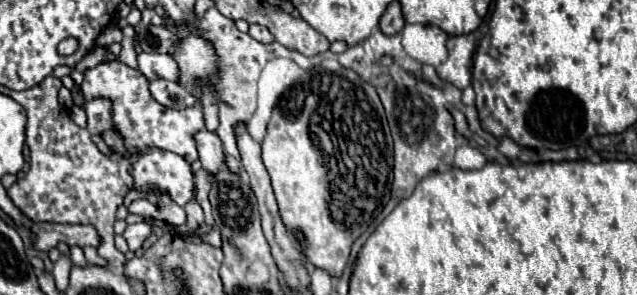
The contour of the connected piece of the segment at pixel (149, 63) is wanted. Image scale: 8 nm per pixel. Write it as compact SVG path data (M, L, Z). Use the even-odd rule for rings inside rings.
M143 52L137 56L137 60L139 60L139 72L145 74L147 80L165 78L165 80L177 82L181 76L181 70L171 54L147 54L147 52Z

